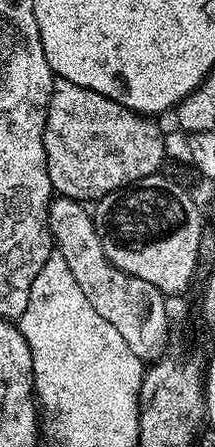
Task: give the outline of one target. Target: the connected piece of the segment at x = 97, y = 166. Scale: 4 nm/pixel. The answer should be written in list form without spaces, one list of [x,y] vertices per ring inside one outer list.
[[[60,78],[54,79],[49,116],[45,120],[47,174],[53,183],[54,193],[72,200],[96,202],[115,190],[158,175],[162,171],[161,163],[166,163],[167,157],[164,148],[166,133],[157,123],[156,119],[119,106],[119,102],[111,102],[111,98],[103,98],[103,94],[95,94],[95,90],[75,86]]]

